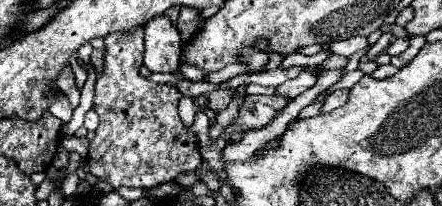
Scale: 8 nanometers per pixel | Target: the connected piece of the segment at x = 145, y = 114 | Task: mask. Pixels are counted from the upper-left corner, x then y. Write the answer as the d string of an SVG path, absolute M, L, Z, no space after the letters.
M143 28L141 30L133 30L133 34L113 34L113 38L105 38L105 46L107 46L107 50L105 50L105 72L95 82L95 100L93 100L93 108L99 114L99 128L95 130L97 136L89 144L89 168L91 168L91 174L107 180L113 188L119 188L119 186L157 186L161 182L173 180L181 172L195 170L201 164L201 154L197 150L197 140L199 138L197 138L195 130L191 126L185 126L183 120L179 118L179 100L183 98L183 94L175 86L155 84L155 82L139 76L139 68L143 66Z

